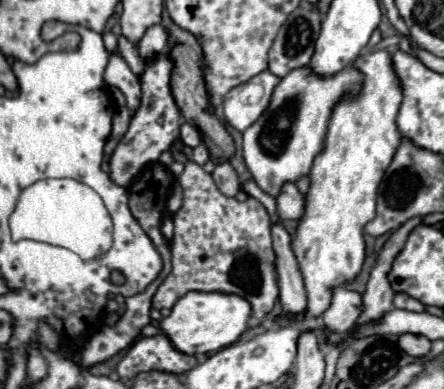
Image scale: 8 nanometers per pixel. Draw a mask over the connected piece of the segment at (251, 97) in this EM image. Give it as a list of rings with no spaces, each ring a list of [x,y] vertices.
[[[264,70],[258,76],[250,78],[246,84],[232,88],[222,104],[224,120],[232,124],[236,130],[244,132],[260,118],[278,82],[280,82],[278,76]]]

